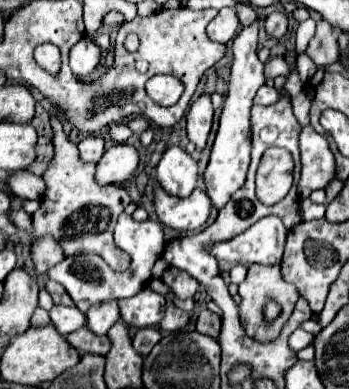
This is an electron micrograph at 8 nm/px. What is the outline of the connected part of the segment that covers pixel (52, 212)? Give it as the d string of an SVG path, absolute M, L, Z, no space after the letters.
M52 124L54 128L54 158L50 160L50 164L46 166L42 180L46 184L46 192L44 198L40 202L40 208L34 212L34 230L36 234L46 234L50 232L60 246L64 248L66 256L74 256L74 254L100 254L116 272L122 272L130 266L130 258L124 250L120 250L114 240L112 240L112 232L116 226L118 216L124 212L124 208L130 204L130 196L124 188L118 186L98 186L94 182L94 168L96 164L84 164L78 158L78 148L74 142L68 140L68 136L62 130L62 124Z

